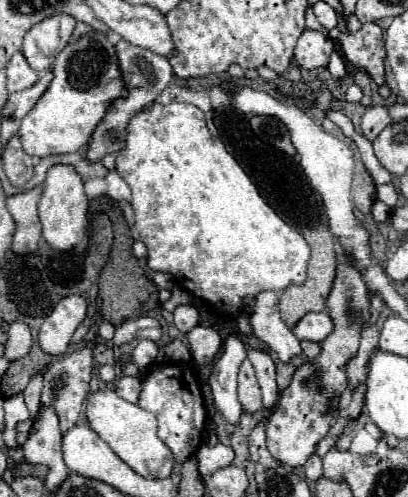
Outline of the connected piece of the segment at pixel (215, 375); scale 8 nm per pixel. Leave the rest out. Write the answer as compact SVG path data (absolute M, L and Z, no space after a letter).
M229 336L209 376L215 406L229 424L237 424L239 416L243 414L243 406L237 400L237 372L245 358L247 358L247 348L243 346L243 342L235 336Z

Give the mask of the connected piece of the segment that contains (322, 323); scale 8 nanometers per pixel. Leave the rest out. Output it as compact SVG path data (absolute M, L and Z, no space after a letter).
M327 310L323 312L311 312L301 322L293 328L293 334L299 340L311 340L311 342L321 342L333 332L333 320Z

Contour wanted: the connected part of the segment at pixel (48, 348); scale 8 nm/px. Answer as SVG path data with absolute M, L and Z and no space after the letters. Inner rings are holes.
M71 294L65 296L39 328L41 348L53 356L65 354L75 328L83 322L87 312L85 298Z

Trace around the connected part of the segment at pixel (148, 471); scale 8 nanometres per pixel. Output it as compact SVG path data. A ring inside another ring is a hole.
M113 390L95 392L87 402L87 418L89 426L111 446L111 450L131 466L143 478L167 478L173 472L173 452L159 440L157 436L157 420L155 414L119 398Z

